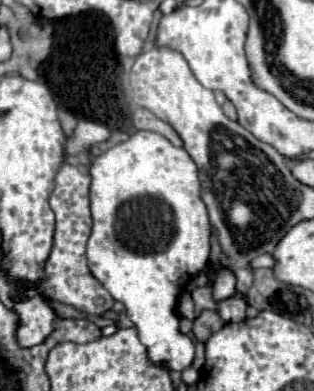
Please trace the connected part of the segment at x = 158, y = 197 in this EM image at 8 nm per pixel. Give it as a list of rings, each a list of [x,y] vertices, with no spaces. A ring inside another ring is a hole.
[[[138,130],[126,142],[96,156],[90,166],[90,176],[94,226],[86,250],[88,268],[112,298],[126,306],[126,314],[138,330],[140,342],[146,346],[148,360],[156,366],[182,372],[194,360],[194,344],[180,332],[176,304],[184,286],[206,268],[206,260],[210,258],[210,222],[200,198],[198,168],[182,146],[174,146],[162,134]]]

